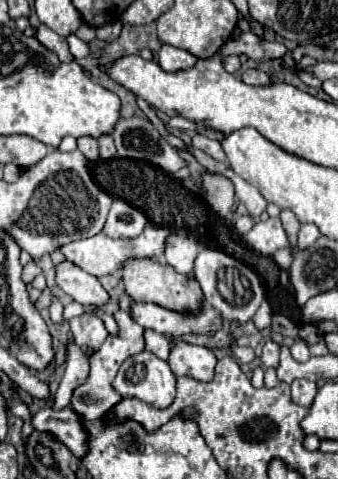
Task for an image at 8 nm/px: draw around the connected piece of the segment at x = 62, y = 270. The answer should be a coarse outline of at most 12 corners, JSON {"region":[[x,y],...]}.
{"region":[[73,262],[57,270],[57,284],[85,310],[107,304],[109,294],[93,274]]}

